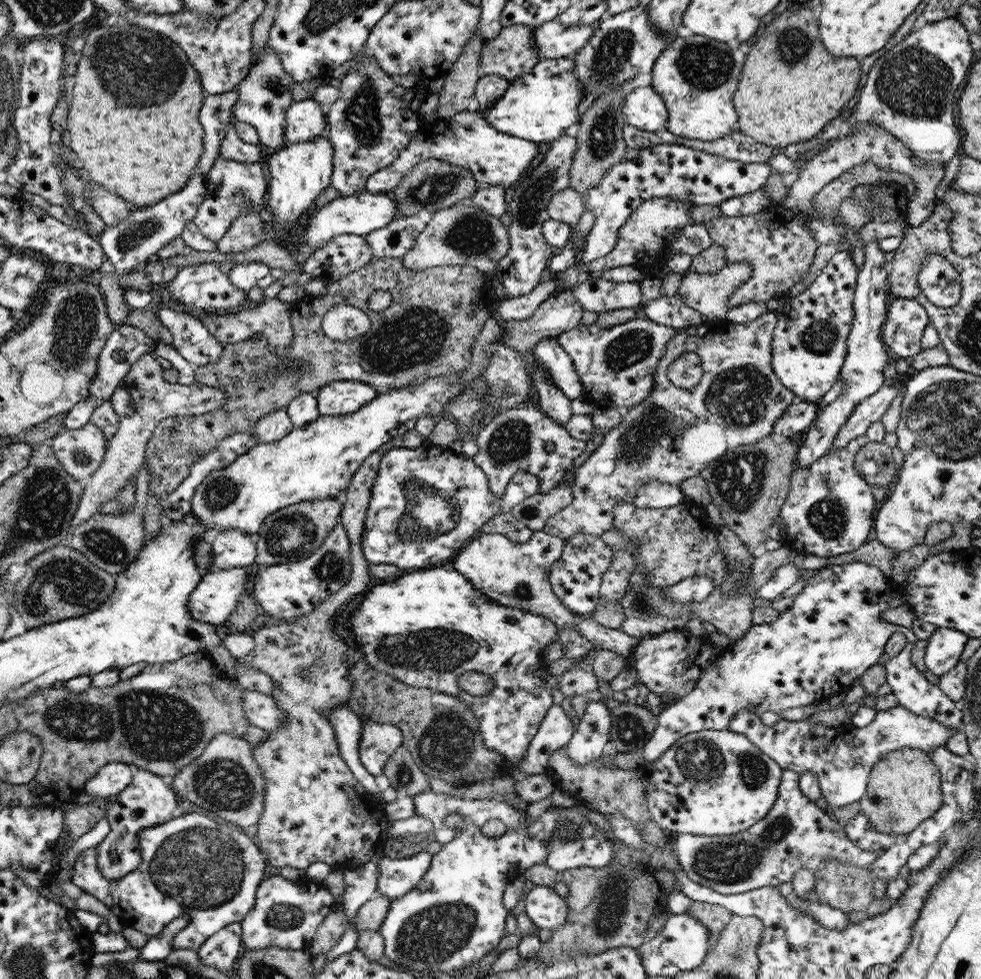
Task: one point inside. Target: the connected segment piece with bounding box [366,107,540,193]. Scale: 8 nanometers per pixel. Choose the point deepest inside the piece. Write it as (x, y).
(467, 139)

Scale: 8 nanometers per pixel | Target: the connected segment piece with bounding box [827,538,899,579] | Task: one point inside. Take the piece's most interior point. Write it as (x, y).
(874, 552)

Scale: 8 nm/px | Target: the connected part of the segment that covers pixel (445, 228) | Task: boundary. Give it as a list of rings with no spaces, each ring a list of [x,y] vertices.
[[[478,205],[438,209],[416,238],[414,247],[402,257],[403,266],[422,271],[434,267],[466,267],[484,274],[497,273],[499,263],[510,251],[508,227]]]

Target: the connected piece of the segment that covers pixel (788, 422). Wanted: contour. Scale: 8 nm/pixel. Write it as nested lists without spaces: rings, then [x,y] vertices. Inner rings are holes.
[[[796,400],[776,420],[772,432],[789,438],[794,436],[794,434],[800,434],[800,432],[808,430],[818,420],[817,413],[819,408],[820,404]]]

